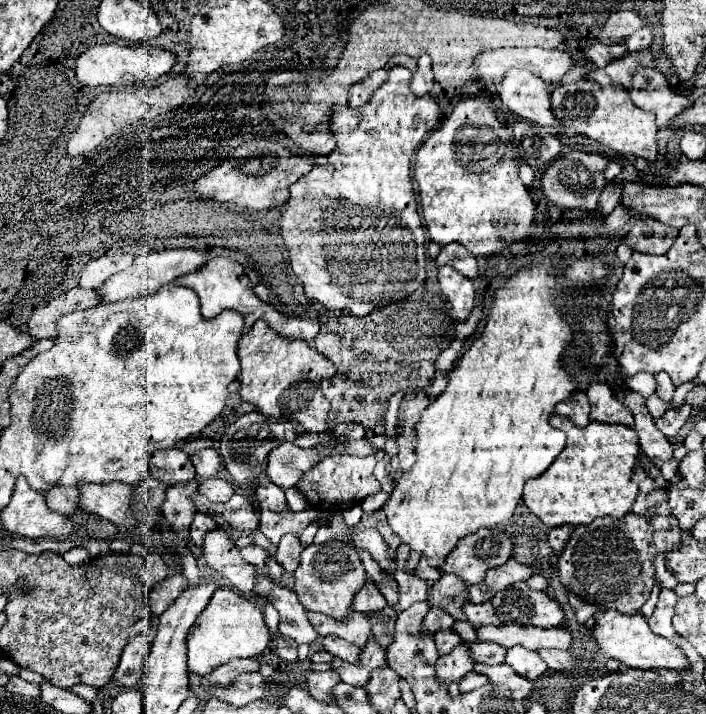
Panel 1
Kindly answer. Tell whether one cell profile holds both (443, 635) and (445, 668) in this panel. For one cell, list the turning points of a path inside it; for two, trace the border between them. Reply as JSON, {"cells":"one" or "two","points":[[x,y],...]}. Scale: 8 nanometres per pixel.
{"cells":"two","points":[[439,656],[447,656],[450,652],[452,652],[452,650],[457,645],[460,645],[463,641]]}

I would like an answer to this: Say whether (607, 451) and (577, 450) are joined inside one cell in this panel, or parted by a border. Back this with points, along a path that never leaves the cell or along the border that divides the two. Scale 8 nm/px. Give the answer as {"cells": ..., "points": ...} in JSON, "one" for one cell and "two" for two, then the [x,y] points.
{"cells":"one","points":[[586,455]]}

